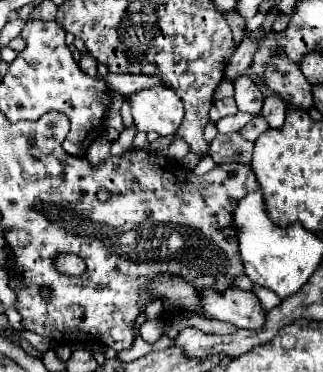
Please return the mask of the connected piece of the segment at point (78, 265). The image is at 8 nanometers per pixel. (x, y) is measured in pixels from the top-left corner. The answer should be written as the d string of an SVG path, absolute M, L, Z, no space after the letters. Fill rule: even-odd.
M60 253L58 257L54 257L54 265L62 275L68 277L80 277L86 269L84 261L78 255L68 255L68 253Z

